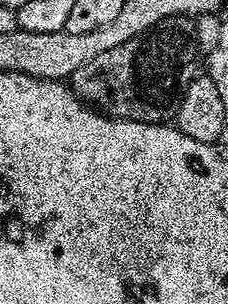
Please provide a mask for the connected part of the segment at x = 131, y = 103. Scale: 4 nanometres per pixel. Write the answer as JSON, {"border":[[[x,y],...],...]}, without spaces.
{"border":[[[169,18],[156,24],[148,32],[132,40],[124,40],[124,44],[116,44],[116,48],[108,48],[108,52],[96,56],[96,60],[74,73],[72,89],[83,102],[105,112],[109,117],[121,118],[124,122],[169,123],[175,117],[176,103],[180,97],[178,73],[189,60],[190,46],[192,50],[194,45],[193,21],[188,18]]]}

